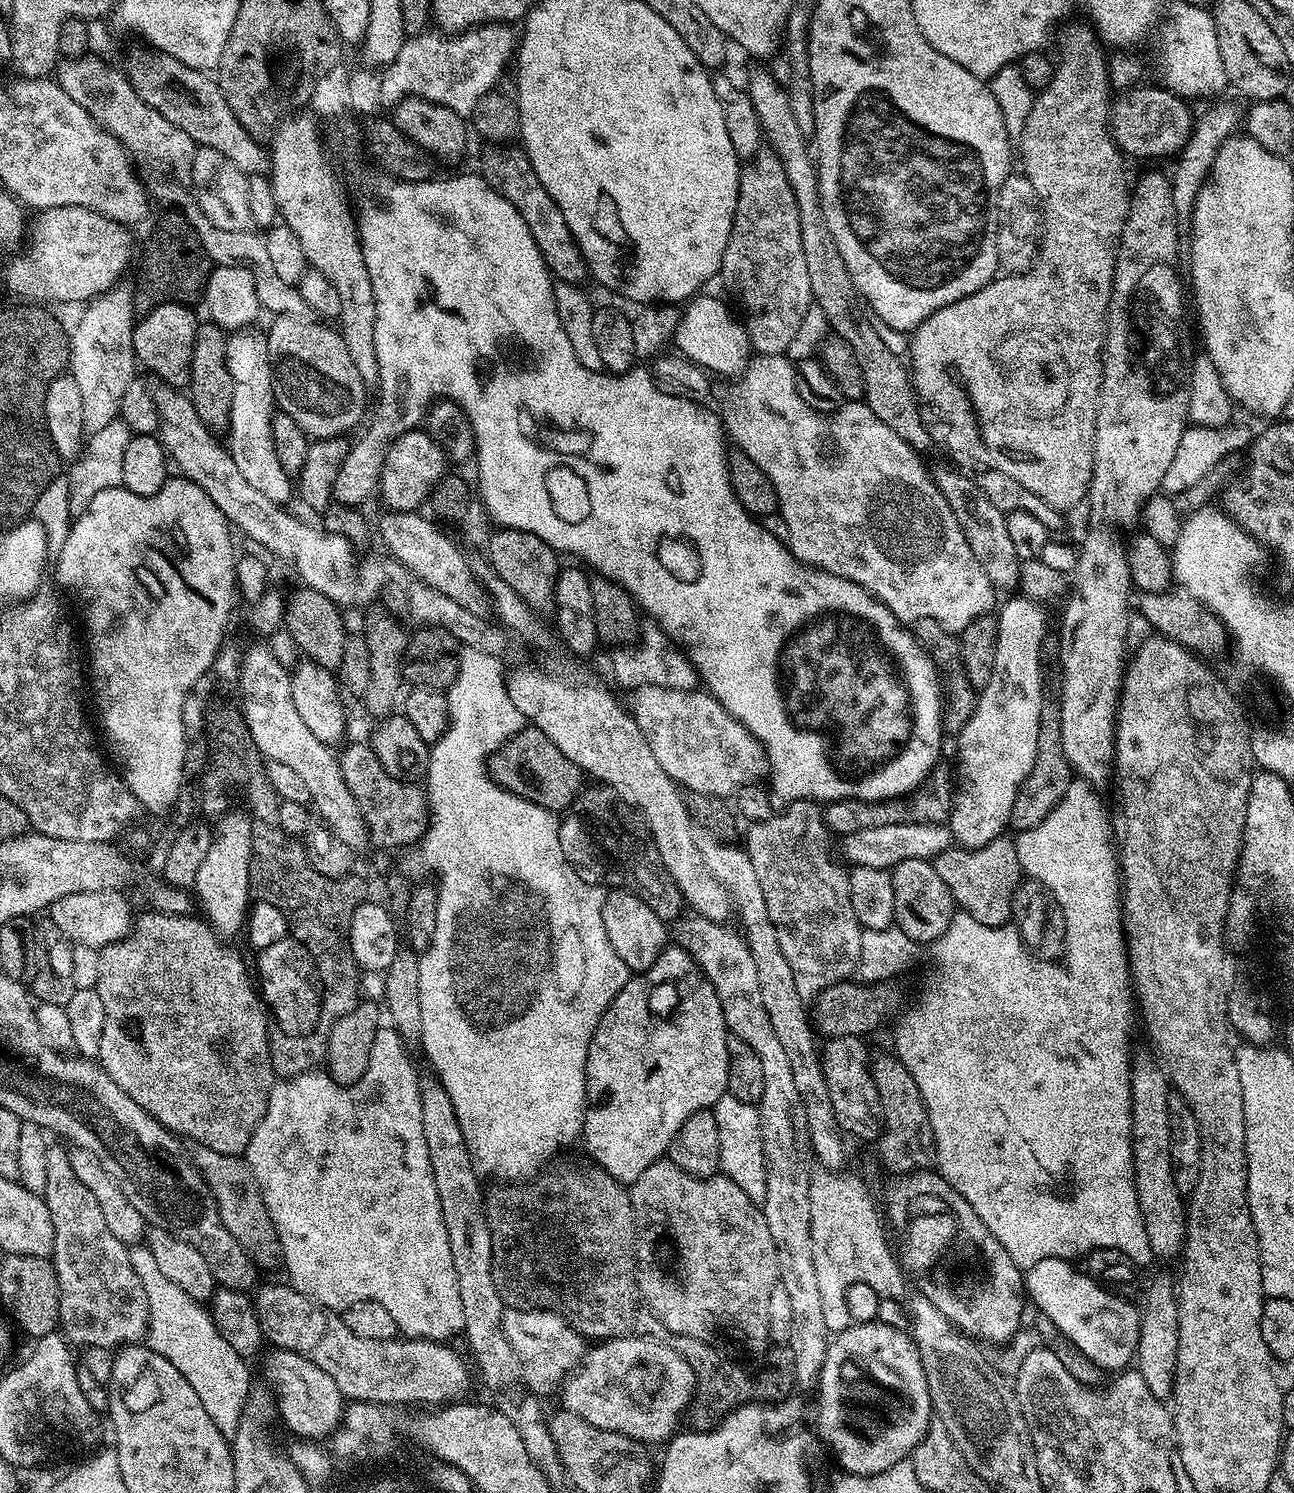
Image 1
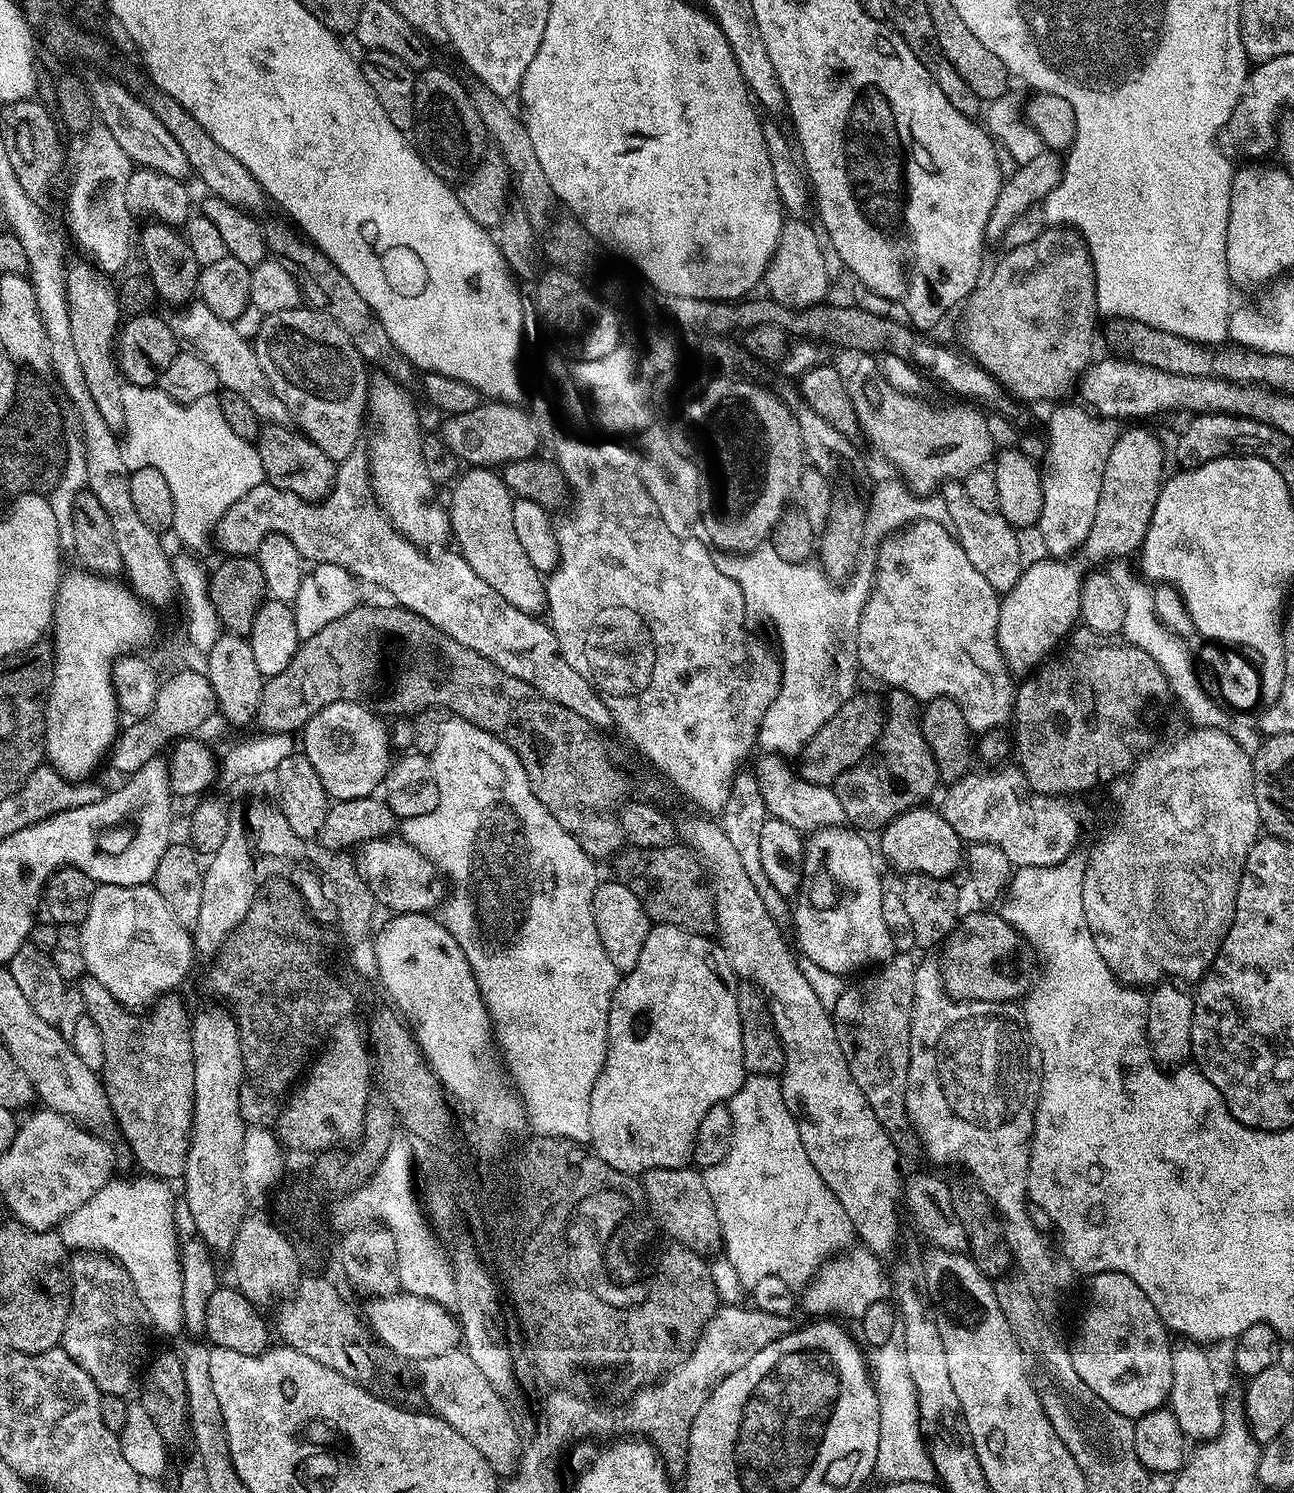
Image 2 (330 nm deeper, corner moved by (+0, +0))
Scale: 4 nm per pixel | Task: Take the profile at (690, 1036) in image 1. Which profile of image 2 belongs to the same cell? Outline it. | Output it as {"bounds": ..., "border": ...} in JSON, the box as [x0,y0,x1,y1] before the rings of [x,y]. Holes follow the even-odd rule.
{"bounds":[588,924,746,1174],"border":[[[653,924],[646,934],[646,942],[642,942],[642,954],[638,954],[638,962],[634,962],[634,970],[621,975],[620,983],[617,984],[616,992],[612,996],[606,1060],[594,1082],[594,1088],[590,1090],[588,1135],[591,1151],[599,1156],[602,1162],[614,1166],[614,1170],[629,1174],[643,1174],[655,1168],[685,1167],[692,1159],[694,1134],[698,1134],[698,1122],[702,1122],[706,1110],[710,1110],[710,1106],[731,1100],[734,1093],[744,1085],[745,1079],[746,1073],[742,1062],[742,1022],[738,1014],[734,973],[724,949],[715,939],[699,936],[697,932],[688,932],[685,928],[669,924]]]}

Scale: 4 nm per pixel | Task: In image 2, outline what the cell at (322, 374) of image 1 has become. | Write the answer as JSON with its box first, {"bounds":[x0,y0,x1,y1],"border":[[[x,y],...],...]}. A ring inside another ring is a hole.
{"bounds":[254,306,370,461],"border":[[[301,306],[294,310],[278,310],[263,317],[260,329],[254,335],[254,347],[258,363],[270,382],[272,393],[290,410],[295,427],[313,440],[331,460],[341,461],[357,451],[356,443],[361,443],[362,429],[366,424],[368,407],[368,385],[370,372],[365,361],[352,348],[352,343],[342,334],[342,330],[323,312],[311,307]]]}

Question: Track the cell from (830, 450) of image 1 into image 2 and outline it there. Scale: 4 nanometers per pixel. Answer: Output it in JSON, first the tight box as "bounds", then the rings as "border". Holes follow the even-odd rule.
{"bounds":[854,519,1014,734],"border":[[[919,519],[916,523],[909,524],[903,530],[888,536],[879,545],[879,568],[876,569],[876,579],[872,581],[872,593],[864,607],[864,617],[860,620],[854,637],[855,663],[861,669],[864,667],[874,679],[888,684],[889,689],[906,690],[906,694],[910,694],[914,699],[921,702],[937,700],[940,696],[949,697],[953,702],[960,705],[962,718],[966,718],[969,732],[973,734],[995,733],[997,730],[1003,729],[1000,727],[1004,723],[1007,725],[1011,721],[1014,703],[1014,683],[1012,684],[1014,676],[1008,671],[1008,663],[1004,661],[1004,655],[998,646],[998,638],[996,637],[1000,602],[1001,597],[992,589],[990,582],[986,582],[986,578],[982,578],[982,574],[978,574],[978,570],[974,570],[974,566],[970,566],[970,558],[966,558],[966,550],[962,550],[956,537],[951,536],[946,530],[938,526],[938,522]]]}

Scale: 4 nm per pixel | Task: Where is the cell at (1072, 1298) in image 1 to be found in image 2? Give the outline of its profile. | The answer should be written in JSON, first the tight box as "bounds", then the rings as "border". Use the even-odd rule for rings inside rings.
{"bounds":[1070,1272,1174,1418],"border":[[[1097,1272],[1089,1280],[1092,1281],[1088,1284],[1088,1305],[1085,1306],[1084,1317],[1080,1320],[1080,1333],[1077,1334],[1076,1341],[1070,1344],[1074,1370],[1078,1370],[1078,1378],[1082,1378],[1082,1382],[1086,1382],[1086,1386],[1090,1386],[1093,1394],[1100,1398],[1106,1406],[1110,1406],[1110,1410],[1114,1410],[1123,1416],[1139,1418],[1165,1407],[1168,1391],[1172,1385],[1172,1350],[1174,1344],[1173,1341],[1168,1341],[1170,1333],[1168,1327],[1162,1322],[1162,1318],[1158,1318],[1158,1310],[1154,1310],[1154,1305],[1151,1304],[1150,1298],[1146,1298],[1146,1294],[1142,1294],[1142,1286],[1138,1286],[1138,1282],[1134,1282],[1134,1278],[1130,1278],[1126,1274]]]}

